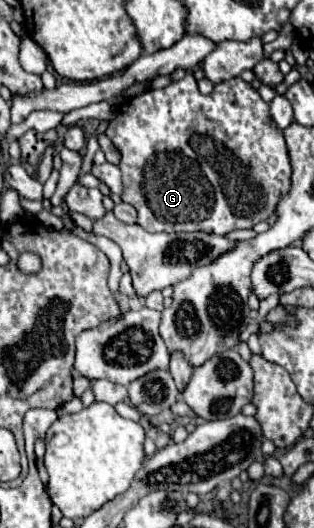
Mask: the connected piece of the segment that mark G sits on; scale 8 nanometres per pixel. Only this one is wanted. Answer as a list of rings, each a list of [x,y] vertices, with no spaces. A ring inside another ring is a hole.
[[[188,73],[182,81],[170,83],[164,89],[148,89],[148,91],[132,97],[130,101],[124,101],[118,107],[114,119],[110,121],[110,125],[106,129],[106,135],[112,139],[112,143],[120,151],[120,171],[122,171],[122,185],[124,185],[124,191],[120,197],[124,203],[130,203],[136,209],[136,213],[138,213],[136,223],[142,229],[146,229],[148,233],[156,233],[156,231],[166,231],[166,233],[204,231],[204,233],[226,235],[226,233],[236,231],[236,229],[252,229],[256,223],[270,219],[274,215],[280,199],[290,191],[292,167],[290,167],[290,157],[288,157],[282,129],[274,123],[274,119],[270,115],[270,105],[260,97],[258,89],[254,89],[250,83],[246,83],[240,77],[214,85],[214,91],[210,95],[202,95],[198,91],[198,85],[196,85],[196,79],[192,73]]]

